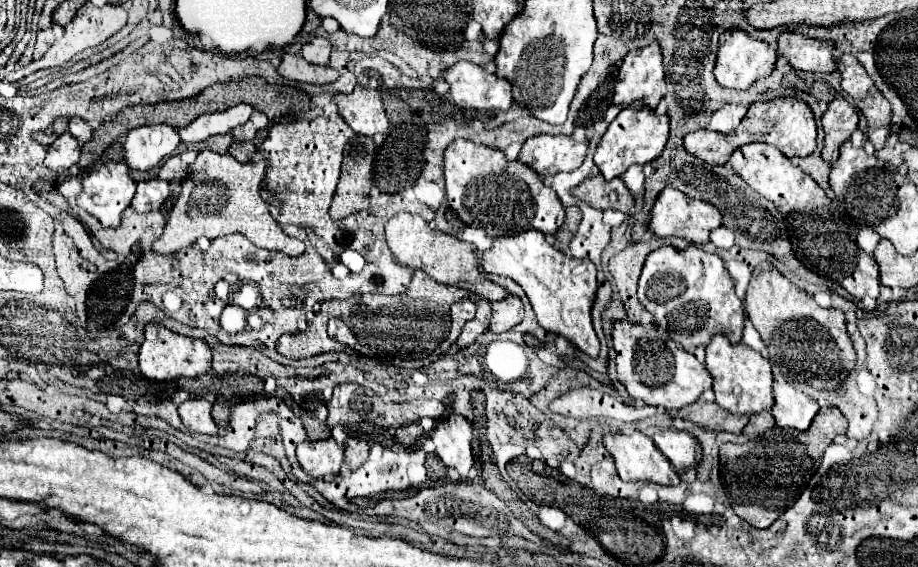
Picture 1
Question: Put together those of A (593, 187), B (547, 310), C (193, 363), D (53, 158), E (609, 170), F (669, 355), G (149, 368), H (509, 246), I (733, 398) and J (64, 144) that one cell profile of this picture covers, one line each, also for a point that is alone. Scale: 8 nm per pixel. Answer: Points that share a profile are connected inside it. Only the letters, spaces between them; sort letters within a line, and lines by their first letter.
A
B H
C G
D J
E
F
I

